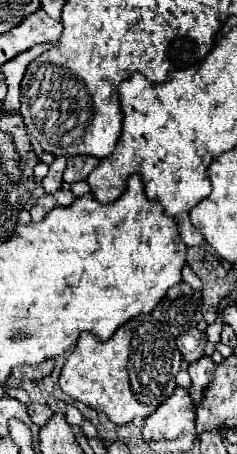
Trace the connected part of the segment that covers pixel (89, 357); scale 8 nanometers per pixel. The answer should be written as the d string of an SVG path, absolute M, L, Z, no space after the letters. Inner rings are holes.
M151 313L137 315L123 323L109 341L99 343L91 333L81 333L73 353L61 369L61 391L91 409L105 413L109 421L125 425L135 417L151 415L175 391L175 377L179 373L181 353L175 335L167 333ZM129 359L133 359L133 373L127 373Z

